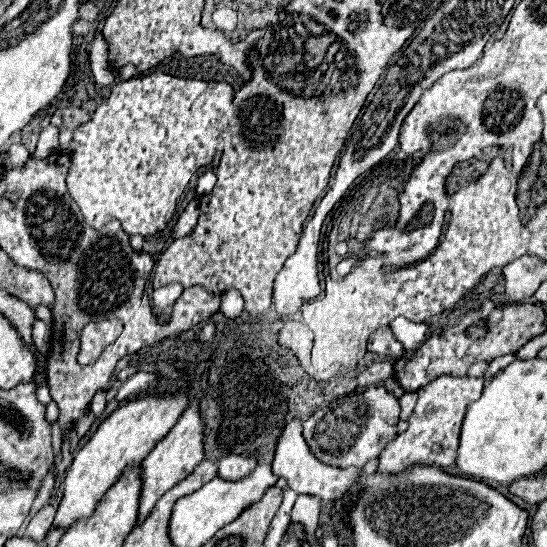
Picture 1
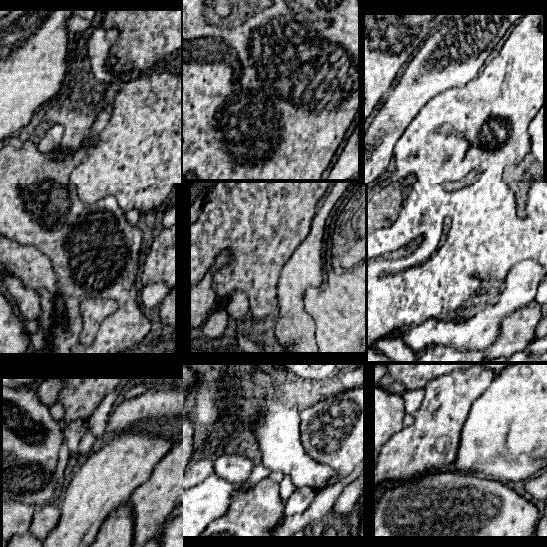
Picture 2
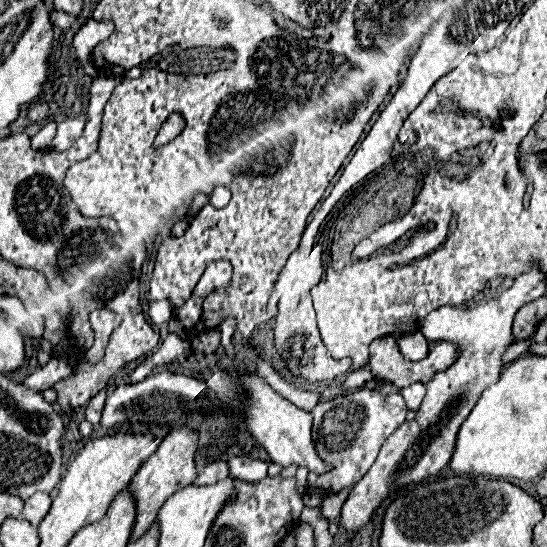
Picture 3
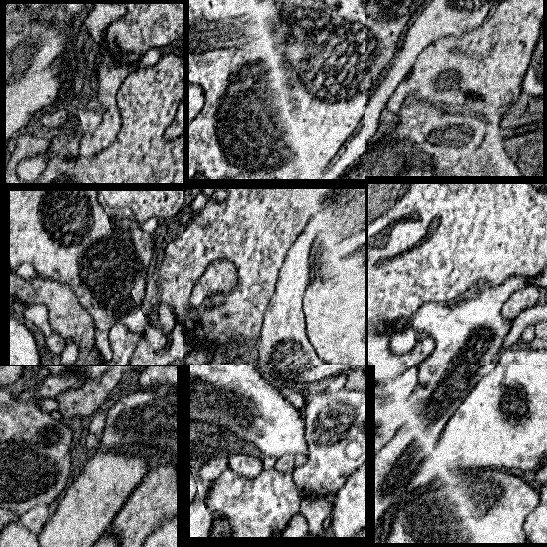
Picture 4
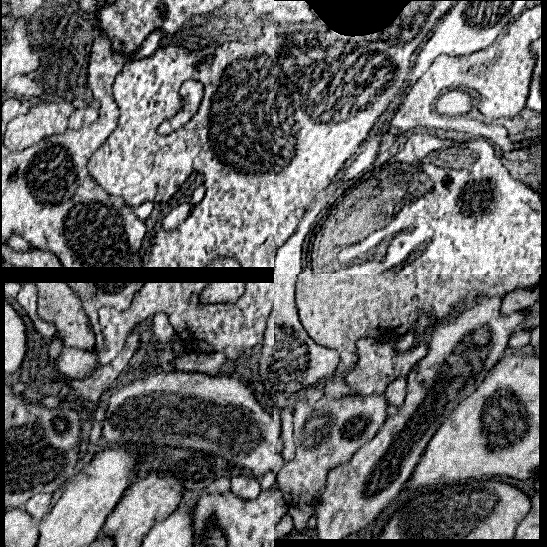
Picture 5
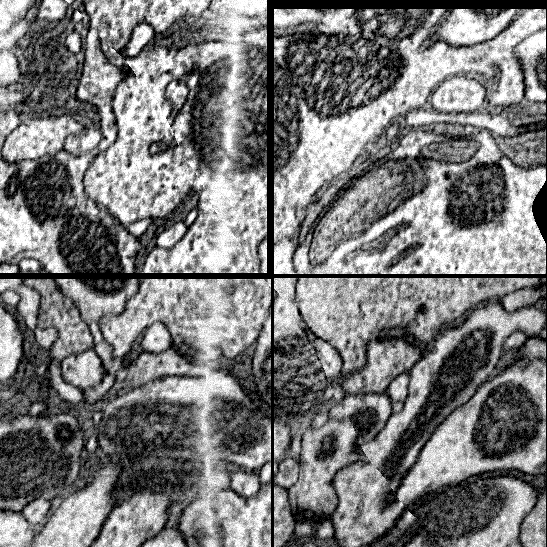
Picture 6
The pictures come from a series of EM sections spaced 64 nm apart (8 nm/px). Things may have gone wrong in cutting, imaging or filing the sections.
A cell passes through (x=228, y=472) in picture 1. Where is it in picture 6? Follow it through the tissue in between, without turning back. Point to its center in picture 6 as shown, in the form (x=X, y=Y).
(x=246, y=484)

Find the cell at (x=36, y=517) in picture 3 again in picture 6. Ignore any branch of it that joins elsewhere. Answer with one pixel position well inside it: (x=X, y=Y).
(x=35, y=513)

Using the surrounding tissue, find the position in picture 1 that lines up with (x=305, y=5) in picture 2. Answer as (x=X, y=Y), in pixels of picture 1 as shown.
(x=315, y=0)

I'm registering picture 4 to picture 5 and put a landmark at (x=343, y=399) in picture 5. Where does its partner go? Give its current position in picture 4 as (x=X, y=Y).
(x=357, y=394)

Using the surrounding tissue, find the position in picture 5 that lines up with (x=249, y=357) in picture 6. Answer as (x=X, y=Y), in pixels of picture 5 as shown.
(x=251, y=359)

